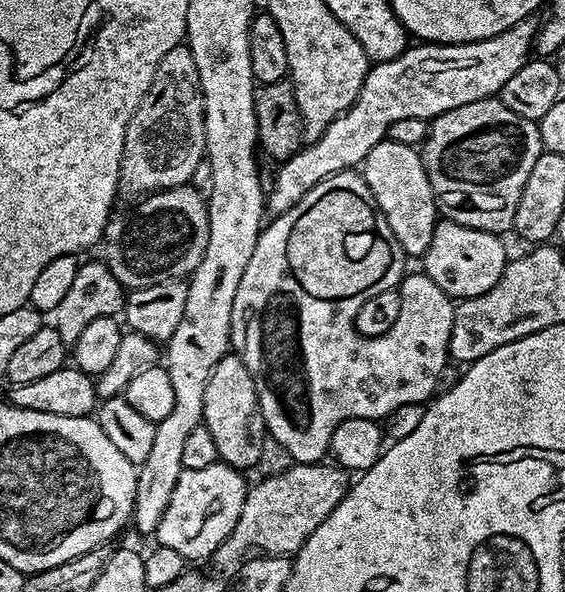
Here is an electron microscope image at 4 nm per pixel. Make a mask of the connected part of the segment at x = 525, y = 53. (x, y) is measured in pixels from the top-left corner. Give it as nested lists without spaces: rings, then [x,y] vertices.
[[[526,19],[515,23],[510,29],[504,29],[499,35],[488,37],[482,41],[464,41],[458,45],[440,43],[417,43],[417,46],[406,48],[395,59],[376,62],[365,76],[363,87],[352,106],[339,114],[319,135],[317,141],[310,141],[291,159],[280,162],[277,178],[273,181],[273,190],[267,193],[267,213],[270,218],[283,215],[307,195],[311,187],[315,187],[332,173],[342,173],[344,169],[353,169],[364,162],[365,156],[381,141],[386,140],[391,123],[399,119],[423,119],[428,122],[434,117],[443,115],[455,107],[463,107],[467,103],[487,101],[496,98],[501,92],[503,83],[519,71],[525,62],[530,60],[537,40],[538,22]]]

